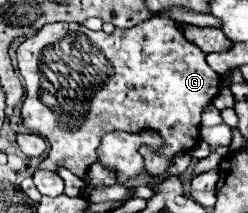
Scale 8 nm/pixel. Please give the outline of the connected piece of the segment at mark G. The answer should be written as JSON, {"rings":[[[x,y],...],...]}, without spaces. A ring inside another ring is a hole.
{"rings":[[[162,16],[148,18],[132,28],[116,28],[112,34],[106,34],[104,30],[92,32],[76,22],[54,22],[46,24],[38,34],[24,40],[18,46],[18,70],[26,88],[20,116],[22,126],[44,136],[44,140],[50,144],[48,156],[40,168],[56,170],[58,166],[64,166],[76,176],[82,176],[84,170],[96,162],[96,148],[102,134],[112,130],[138,132],[140,128],[150,126],[164,136],[168,146],[162,150],[162,154],[154,154],[146,146],[140,146],[140,154],[144,156],[144,164],[150,174],[164,174],[172,166],[178,152],[192,150],[196,146],[200,140],[202,110],[212,104],[222,88],[222,76],[208,66],[206,54],[196,46],[188,44],[188,48],[192,50],[186,52],[186,38],[182,32],[176,26],[170,28],[170,18]],[[66,32],[82,32],[90,44],[98,44],[98,52],[102,52],[102,56],[106,56],[106,60],[112,64],[110,72],[106,72],[106,76],[102,76],[94,88],[78,88],[88,94],[78,98],[78,102],[86,108],[80,116],[70,112],[66,116],[58,116],[56,110],[38,100],[38,88],[42,88],[42,60],[38,60],[38,56],[42,56],[42,48],[46,48],[50,40],[62,40]]]}

